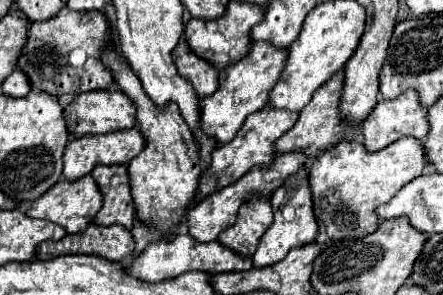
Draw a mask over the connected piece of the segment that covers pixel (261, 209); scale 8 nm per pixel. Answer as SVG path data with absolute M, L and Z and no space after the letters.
M252 198L238 210L236 224L220 232L218 242L244 258L252 258L262 234L270 228L270 224L272 224L270 200Z

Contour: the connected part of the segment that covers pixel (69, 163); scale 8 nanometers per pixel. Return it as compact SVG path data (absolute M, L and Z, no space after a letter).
M132 126L128 130L106 132L100 136L86 134L82 138L70 140L66 150L64 150L64 178L66 180L78 180L78 178L90 174L96 164L128 164L130 158L140 154L142 148L144 148L144 138L136 126Z

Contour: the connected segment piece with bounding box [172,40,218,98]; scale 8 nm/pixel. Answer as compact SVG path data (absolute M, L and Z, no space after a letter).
M180 40L180 44L174 48L172 52L174 56L174 64L178 68L178 74L182 78L186 78L194 92L200 96L200 98L206 98L210 96L212 92L216 92L216 86L218 86L218 72L214 70L212 64L204 62L202 58L198 58L196 54L192 54L186 46L184 40Z

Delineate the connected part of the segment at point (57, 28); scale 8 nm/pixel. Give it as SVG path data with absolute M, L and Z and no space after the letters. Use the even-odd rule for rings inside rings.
M64 8L44 22L30 24L26 46L18 58L18 70L22 70L28 76L32 90L46 92L56 98L62 94L78 94L108 88L112 84L112 74L100 62L100 52L104 48L104 42L108 44L110 40L110 24L104 12L72 12ZM74 48L84 48L88 54L88 60L82 68L74 68L68 62L68 54ZM76 78L80 80L80 86L74 86Z

